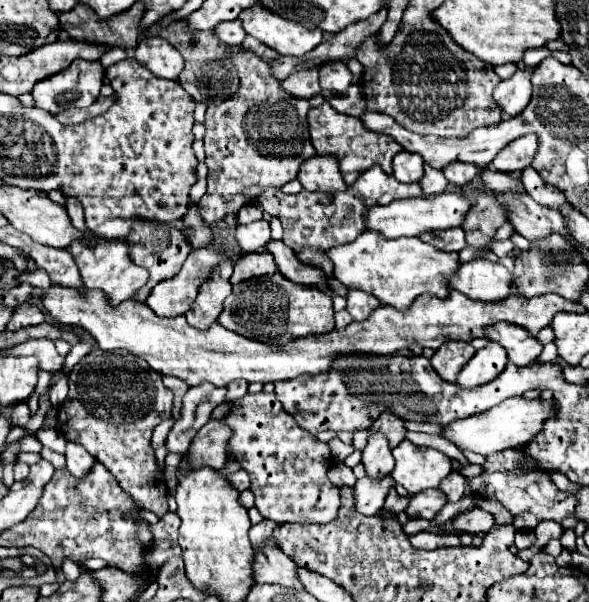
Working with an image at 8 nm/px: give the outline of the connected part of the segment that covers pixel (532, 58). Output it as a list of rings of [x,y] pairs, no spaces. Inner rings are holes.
[[[541,47],[541,49],[529,49],[529,51],[525,51],[523,61],[525,61],[525,65],[529,65],[531,69],[535,69],[535,67],[539,65],[539,61],[543,61],[543,59],[547,59],[547,57],[551,57],[551,51],[549,51],[547,47]]]

